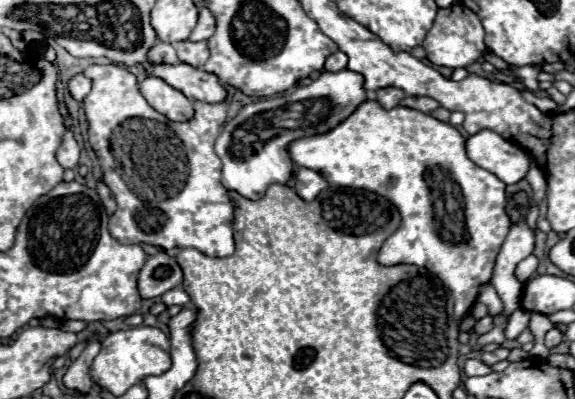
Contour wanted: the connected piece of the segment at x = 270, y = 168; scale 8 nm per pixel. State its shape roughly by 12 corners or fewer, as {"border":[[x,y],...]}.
{"border":[[324,71],[244,105],[216,139],[222,185],[260,199],[294,173],[288,145],[334,129],[364,77]]}

